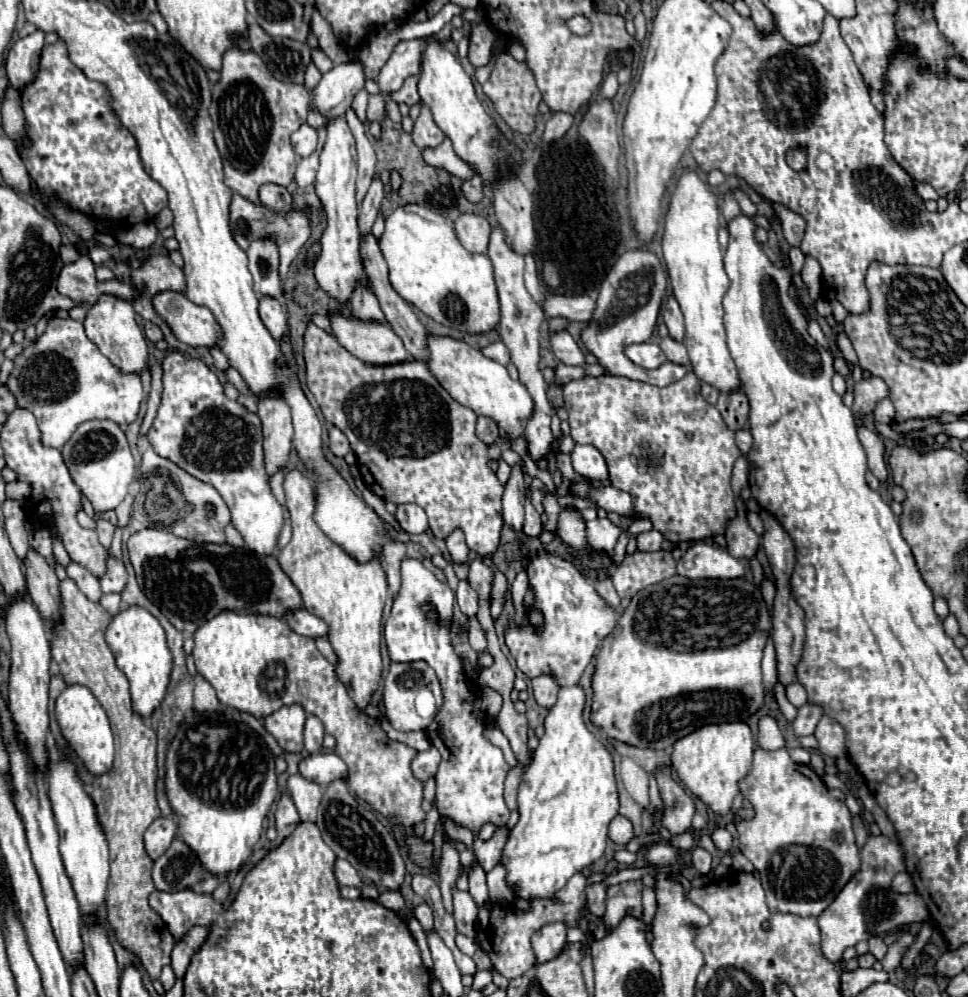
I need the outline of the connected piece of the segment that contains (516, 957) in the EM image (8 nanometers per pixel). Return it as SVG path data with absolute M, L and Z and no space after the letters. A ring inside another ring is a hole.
M577 872L551 898L529 900L529 910L517 910L517 908L499 906L499 904L481 908L479 910L479 926L477 926L477 942L479 942L481 950L485 950L485 954L491 958L493 968L501 976L513 980L513 978L521 976L523 972L527 972L537 962L535 952L529 942L533 932L539 930L541 926L545 926L549 922L557 922L557 920L565 922L567 926L575 926L579 920L577 910L585 904L585 900L587 900L585 898L585 876L583 876L583 872Z

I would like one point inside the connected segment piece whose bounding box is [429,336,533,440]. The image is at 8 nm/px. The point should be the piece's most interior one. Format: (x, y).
(479, 383)

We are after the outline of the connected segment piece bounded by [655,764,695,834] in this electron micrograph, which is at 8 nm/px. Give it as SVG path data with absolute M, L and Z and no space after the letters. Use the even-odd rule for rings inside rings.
M659 764L655 778L659 784L661 800L665 804L661 826L665 826L671 834L683 834L691 828L691 818L695 814L693 798L683 790L679 782L673 780L669 766Z

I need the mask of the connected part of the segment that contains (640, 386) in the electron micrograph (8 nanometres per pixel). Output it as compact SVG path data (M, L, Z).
M689 370L685 378L665 388L629 380L623 376L585 376L583 380L569 382L563 388L571 438L577 444L591 444L601 450L609 466L611 484L619 490L629 492L633 496L637 516L649 518L653 522L653 528L665 534L665 538L675 544L723 534L723 522L727 522L727 518L735 514L731 470L741 452L735 444L735 432L731 432L731 428L723 422L715 406L703 402L699 384L699 378Z

